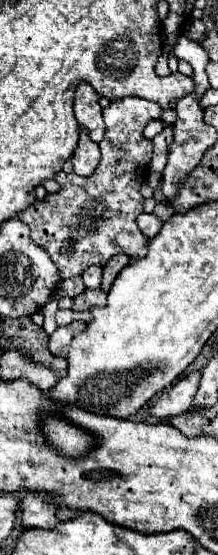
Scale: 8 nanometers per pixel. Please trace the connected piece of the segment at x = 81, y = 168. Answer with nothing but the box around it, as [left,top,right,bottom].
[70,127,100,175]

